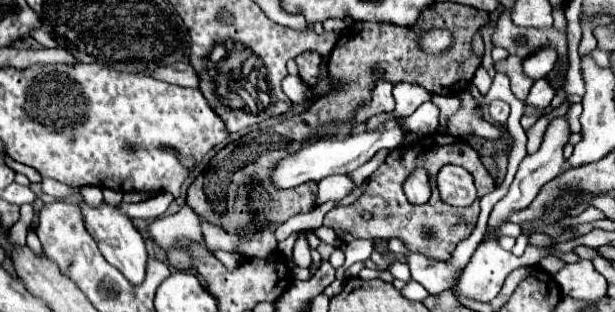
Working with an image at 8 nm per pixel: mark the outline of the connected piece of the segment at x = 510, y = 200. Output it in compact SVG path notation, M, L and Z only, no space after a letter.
M566 115L554 117L554 119L548 123L548 129L546 129L546 135L544 135L544 141L542 141L540 149L538 149L536 153L524 157L524 161L520 163L518 173L516 173L516 177L514 177L514 183L510 185L510 191L506 193L504 199L500 199L500 201L494 205L494 211L492 211L490 219L488 219L488 225L496 227L496 225L504 223L512 211L516 211L516 209L526 209L526 207L534 201L534 197L538 195L538 191L542 189L542 185L546 185L548 181L552 181L554 177L558 177L558 175L562 173L562 167L564 167L564 163L566 163L566 159L564 159L564 155L562 155L562 149L564 149L564 145L568 143L570 135L572 135L572 131L570 131L570 127L568 127Z

